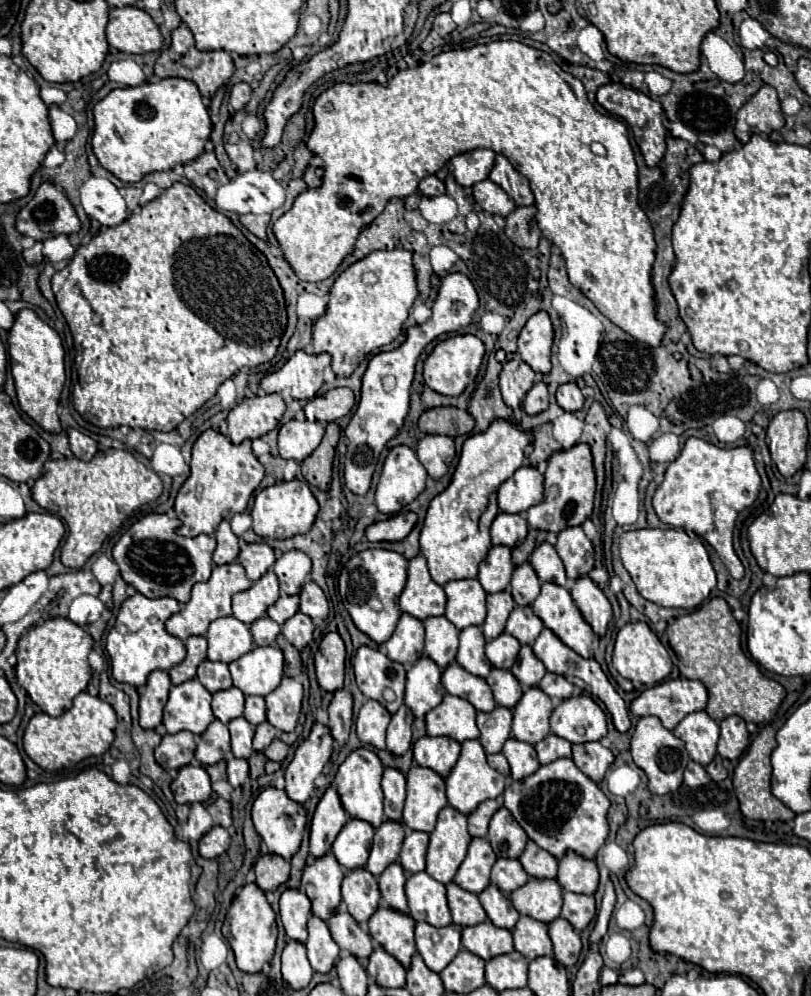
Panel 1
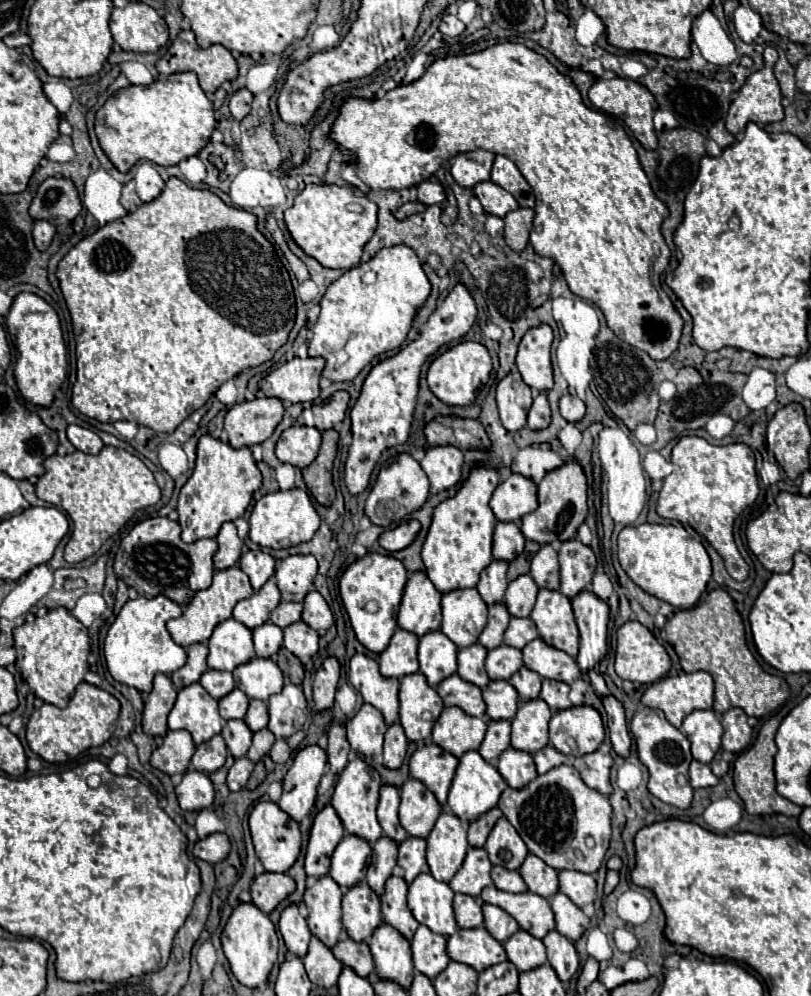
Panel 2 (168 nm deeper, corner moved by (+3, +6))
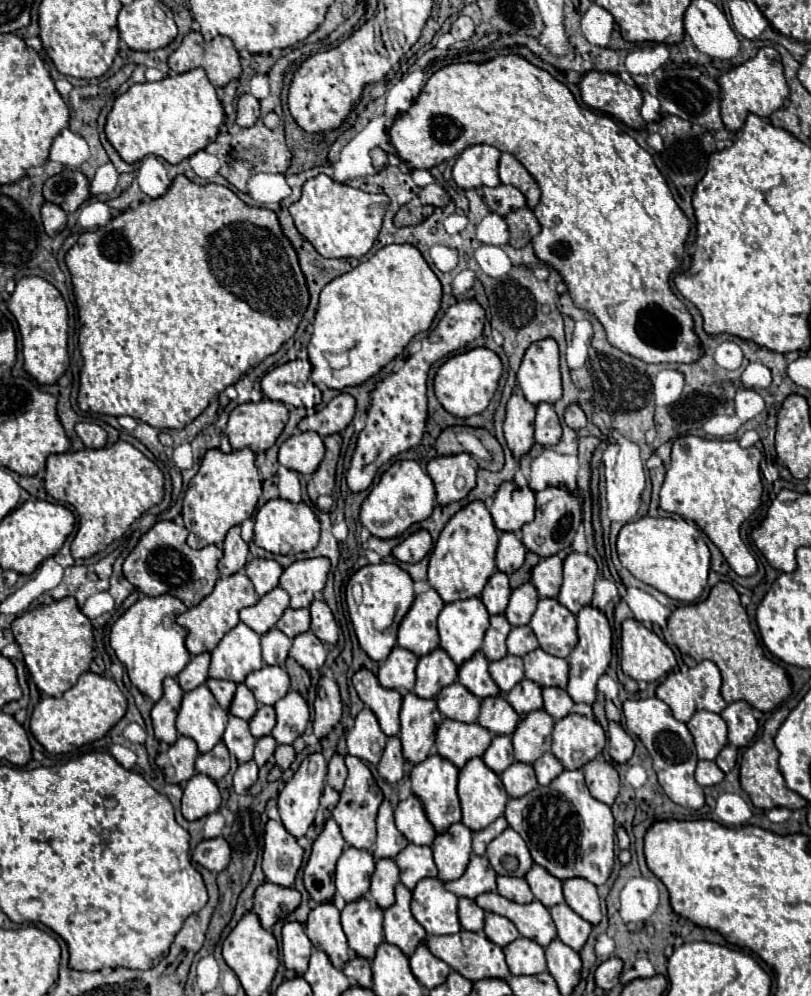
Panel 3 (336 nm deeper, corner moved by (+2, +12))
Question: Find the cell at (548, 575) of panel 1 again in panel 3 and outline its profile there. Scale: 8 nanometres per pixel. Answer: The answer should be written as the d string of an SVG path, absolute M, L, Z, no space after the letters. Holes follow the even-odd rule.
M553 554L551 558L543 558L533 568L531 582L535 584L535 588L541 596L555 598L559 594L559 588L561 588L561 572L563 572L561 558L557 554Z

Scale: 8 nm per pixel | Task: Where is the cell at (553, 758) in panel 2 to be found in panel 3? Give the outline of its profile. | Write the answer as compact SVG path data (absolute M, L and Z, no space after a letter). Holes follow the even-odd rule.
M551 752L543 754L543 758L537 758L533 768L535 768L535 774L537 774L539 786L549 784L555 776L559 776L563 772L563 764Z

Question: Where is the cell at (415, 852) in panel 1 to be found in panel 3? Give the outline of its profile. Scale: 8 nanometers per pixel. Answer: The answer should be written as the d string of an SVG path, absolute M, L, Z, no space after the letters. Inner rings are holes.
M407 844L397 856L395 862L401 870L401 882L413 890L421 878L437 876L437 866L433 862L433 852L429 846Z

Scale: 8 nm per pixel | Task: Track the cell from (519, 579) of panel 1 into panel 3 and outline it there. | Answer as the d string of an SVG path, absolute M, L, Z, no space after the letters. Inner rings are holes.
M525 582L519 588L515 588L511 592L509 606L505 610L505 616L511 622L511 626L529 624L535 608L537 608L537 600L539 600L539 592L535 590L535 586L531 582Z

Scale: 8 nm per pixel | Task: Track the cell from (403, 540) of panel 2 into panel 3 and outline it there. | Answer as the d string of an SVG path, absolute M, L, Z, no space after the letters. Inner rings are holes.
M417 530L409 534L399 546L393 548L393 556L401 562L419 562L431 550L431 534L427 530Z

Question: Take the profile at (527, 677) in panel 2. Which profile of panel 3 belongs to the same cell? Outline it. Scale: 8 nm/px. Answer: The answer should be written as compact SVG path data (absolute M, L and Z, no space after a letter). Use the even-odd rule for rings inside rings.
M519 682L519 686L513 686L511 694L507 694L507 702L515 708L517 714L525 714L531 710L543 708L543 698L541 698L541 686L535 686L535 682Z

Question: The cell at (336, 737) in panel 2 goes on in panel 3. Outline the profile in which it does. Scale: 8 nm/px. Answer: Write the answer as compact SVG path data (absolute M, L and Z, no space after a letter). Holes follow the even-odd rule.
M335 752L329 760L329 772L327 772L327 784L331 784L337 792L343 788L343 782L347 778L347 766L343 762L343 756Z

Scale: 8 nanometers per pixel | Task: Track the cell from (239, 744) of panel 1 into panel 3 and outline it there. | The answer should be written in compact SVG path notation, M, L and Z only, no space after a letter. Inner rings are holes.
M229 716L229 724L223 734L223 742L229 748L231 756L235 756L239 762L247 762L253 758L255 738L249 732L249 724L243 722L241 718Z

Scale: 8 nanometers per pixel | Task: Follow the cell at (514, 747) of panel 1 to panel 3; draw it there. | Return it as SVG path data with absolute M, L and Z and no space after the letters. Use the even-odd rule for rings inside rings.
M513 762L503 774L501 774L503 786L509 796L519 798L537 788L537 778L533 766L527 766L525 762Z

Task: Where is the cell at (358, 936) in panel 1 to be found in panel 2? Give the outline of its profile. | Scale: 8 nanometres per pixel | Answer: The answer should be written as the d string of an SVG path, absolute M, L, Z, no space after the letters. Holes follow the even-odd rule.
M342 938L332 952L336 960L342 962L342 966L354 970L362 978L368 978L374 972L374 962L368 944L354 944L354 940L350 938Z

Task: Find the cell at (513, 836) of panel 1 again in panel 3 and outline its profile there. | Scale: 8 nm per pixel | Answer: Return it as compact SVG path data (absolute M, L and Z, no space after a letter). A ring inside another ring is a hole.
M511 826L489 842L487 858L501 876L525 876L533 864L527 844L515 830L511 830Z

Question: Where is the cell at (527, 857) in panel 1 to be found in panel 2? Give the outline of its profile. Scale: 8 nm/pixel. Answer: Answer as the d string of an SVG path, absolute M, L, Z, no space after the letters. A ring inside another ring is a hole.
M528 854L526 864L522 864L518 872L524 878L528 890L534 894L542 898L552 898L558 892L558 872L554 872L554 868L550 868L548 864L542 864L538 856Z

